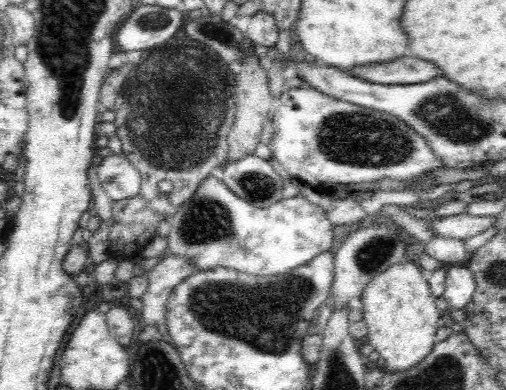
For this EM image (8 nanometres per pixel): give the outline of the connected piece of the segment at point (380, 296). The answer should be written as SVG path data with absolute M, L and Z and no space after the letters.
M408 258L404 263L390 266L388 270L375 275L374 280L362 291L361 302L368 344L384 358L386 372L401 373L422 362L432 349L434 337L440 328L441 315L436 307L435 296L430 292L425 273L414 258Z

